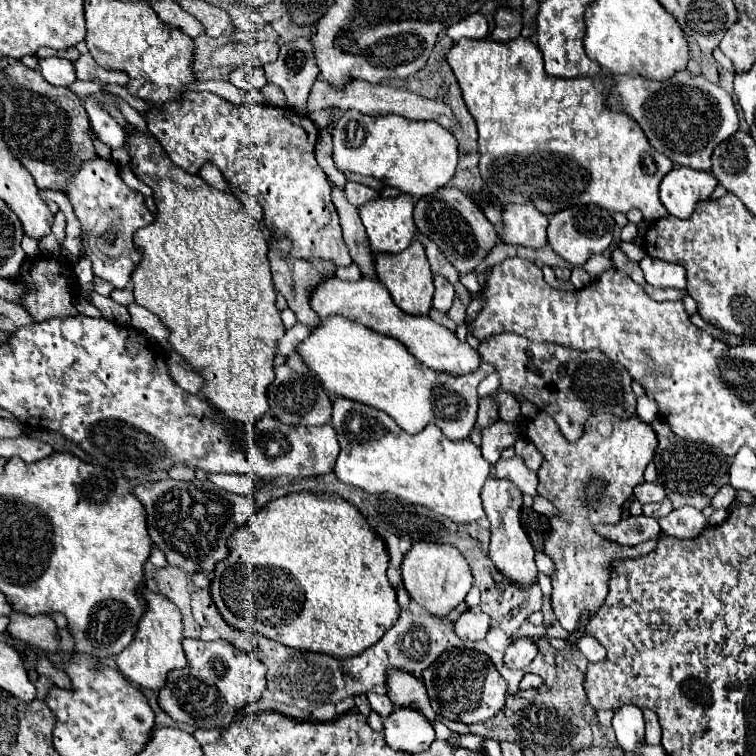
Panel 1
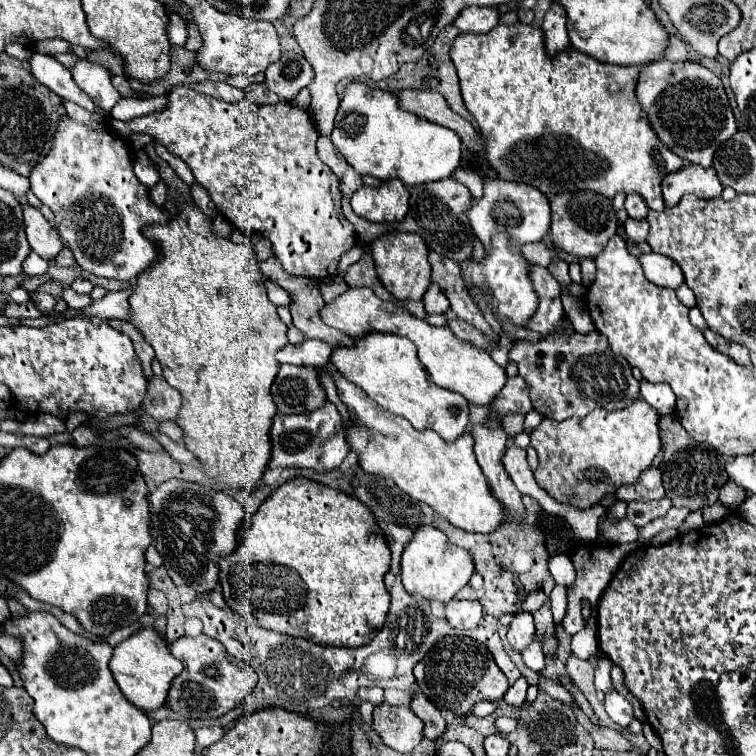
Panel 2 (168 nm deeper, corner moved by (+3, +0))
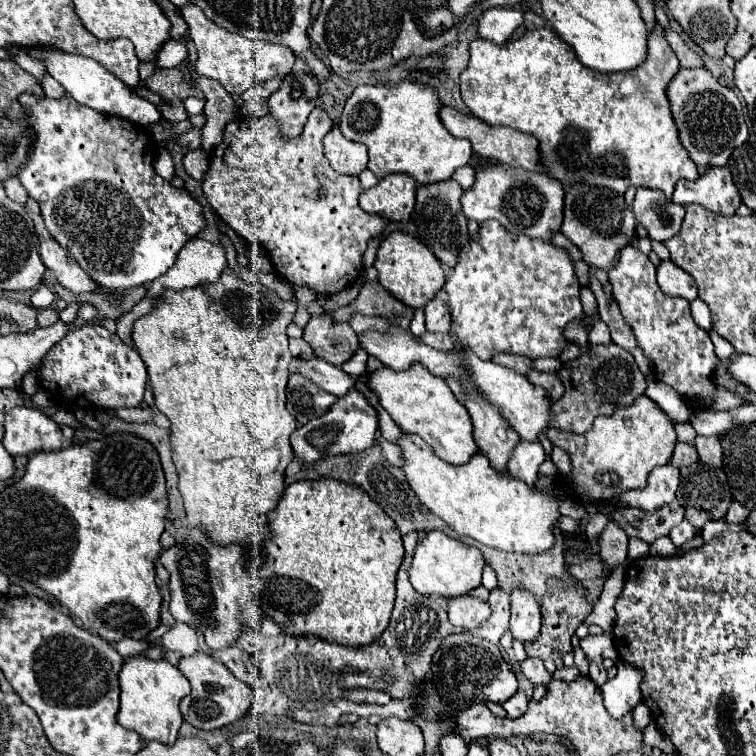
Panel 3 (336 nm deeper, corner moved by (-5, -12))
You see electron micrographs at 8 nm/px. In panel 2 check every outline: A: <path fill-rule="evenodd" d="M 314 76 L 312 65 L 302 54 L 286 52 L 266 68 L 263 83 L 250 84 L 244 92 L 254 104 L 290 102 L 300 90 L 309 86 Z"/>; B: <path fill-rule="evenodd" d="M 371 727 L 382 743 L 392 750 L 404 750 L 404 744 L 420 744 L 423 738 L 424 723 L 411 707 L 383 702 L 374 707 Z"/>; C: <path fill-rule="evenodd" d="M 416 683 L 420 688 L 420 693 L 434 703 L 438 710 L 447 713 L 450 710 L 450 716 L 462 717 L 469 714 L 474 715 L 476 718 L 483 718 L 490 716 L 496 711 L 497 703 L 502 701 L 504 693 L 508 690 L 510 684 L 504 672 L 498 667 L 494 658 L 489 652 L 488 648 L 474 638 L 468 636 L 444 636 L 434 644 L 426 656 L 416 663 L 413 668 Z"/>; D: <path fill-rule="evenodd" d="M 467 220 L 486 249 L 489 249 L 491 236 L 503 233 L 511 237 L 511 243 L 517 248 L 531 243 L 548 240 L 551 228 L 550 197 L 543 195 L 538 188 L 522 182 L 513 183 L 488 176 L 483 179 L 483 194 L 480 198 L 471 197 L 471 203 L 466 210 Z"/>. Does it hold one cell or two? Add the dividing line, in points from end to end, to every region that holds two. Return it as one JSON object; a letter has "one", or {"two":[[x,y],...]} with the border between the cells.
{"A":{"two":[[263,82],[277,95],[280,101]]},"B":"one","C":{"two":[[497,702],[487,699],[478,701],[472,707],[471,713]]},"D":"one"}

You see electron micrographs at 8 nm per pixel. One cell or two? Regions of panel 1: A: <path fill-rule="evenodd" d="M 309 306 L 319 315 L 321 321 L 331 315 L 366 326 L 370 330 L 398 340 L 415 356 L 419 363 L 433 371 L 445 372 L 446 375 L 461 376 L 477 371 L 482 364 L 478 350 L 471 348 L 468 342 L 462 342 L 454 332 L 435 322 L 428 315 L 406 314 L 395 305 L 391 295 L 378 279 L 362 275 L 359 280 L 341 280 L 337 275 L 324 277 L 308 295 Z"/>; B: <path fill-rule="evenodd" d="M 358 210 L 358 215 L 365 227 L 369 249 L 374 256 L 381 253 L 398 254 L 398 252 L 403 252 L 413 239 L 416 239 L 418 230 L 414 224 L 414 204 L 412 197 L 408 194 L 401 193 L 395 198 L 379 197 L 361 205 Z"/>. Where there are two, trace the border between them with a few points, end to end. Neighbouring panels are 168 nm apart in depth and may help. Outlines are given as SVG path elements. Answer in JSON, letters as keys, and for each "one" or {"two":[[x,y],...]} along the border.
{"A":"one","B":"one"}

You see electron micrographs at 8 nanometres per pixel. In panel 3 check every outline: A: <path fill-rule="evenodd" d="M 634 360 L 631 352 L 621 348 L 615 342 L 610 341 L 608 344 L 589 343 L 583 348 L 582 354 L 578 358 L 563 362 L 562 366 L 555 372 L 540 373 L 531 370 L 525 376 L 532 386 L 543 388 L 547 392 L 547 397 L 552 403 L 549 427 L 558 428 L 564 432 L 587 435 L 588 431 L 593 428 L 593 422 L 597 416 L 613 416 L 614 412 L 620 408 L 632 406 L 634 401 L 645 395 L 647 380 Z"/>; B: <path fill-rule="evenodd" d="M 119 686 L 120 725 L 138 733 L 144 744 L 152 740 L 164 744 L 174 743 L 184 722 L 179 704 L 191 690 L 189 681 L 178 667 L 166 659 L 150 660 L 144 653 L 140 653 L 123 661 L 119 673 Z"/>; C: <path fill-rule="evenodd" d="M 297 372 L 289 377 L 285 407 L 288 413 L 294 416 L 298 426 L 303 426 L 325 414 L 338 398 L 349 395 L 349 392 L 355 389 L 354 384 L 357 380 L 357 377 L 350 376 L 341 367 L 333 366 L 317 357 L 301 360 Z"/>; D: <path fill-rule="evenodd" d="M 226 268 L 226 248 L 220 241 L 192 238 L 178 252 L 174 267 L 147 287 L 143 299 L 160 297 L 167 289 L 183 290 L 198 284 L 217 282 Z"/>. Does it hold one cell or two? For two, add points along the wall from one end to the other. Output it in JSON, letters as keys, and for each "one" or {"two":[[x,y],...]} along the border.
{"A":{"two":[[553,372],[562,384],[563,389],[561,395],[552,404]]},"B":"one","C":{"two":[[298,373],[302,373],[337,398]]},"D":"one"}

